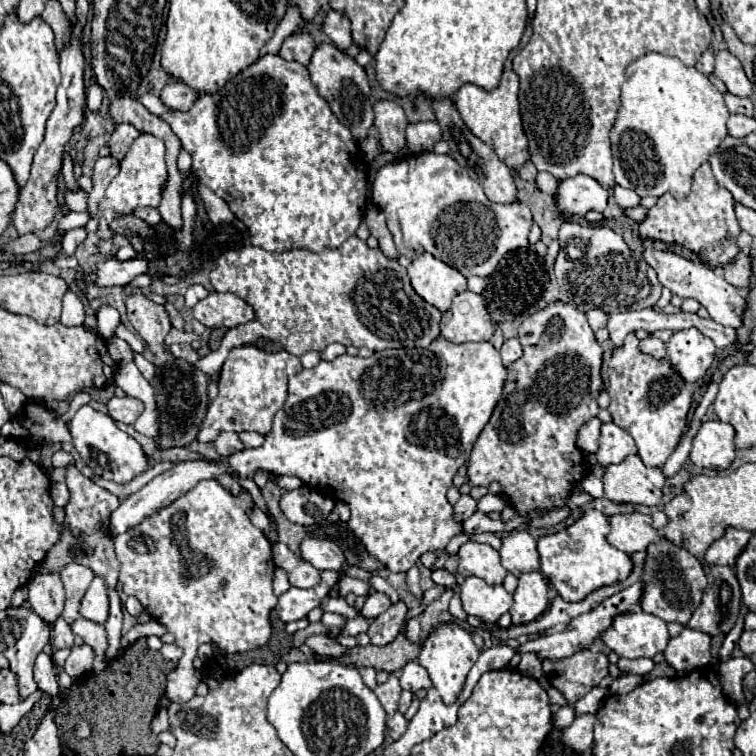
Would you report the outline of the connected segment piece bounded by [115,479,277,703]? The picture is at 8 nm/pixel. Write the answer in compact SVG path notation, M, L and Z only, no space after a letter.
M205 479L177 501L159 509L133 529L127 529L121 537L115 537L115 553L121 563L121 589L137 597L145 613L173 633L173 643L183 649L179 665L167 675L165 695L171 701L185 703L195 695L199 679L193 673L193 659L197 657L199 645L215 643L227 653L245 653L263 647L271 637L269 613L277 605L277 595L273 593L275 567L269 567L271 543L265 533L251 523L253 507L255 501L249 491L231 493L217 479Z

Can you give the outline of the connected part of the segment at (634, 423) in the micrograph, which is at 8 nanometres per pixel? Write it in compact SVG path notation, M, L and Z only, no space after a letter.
M629 333L621 347L613 349L609 359L609 385L607 393L611 397L609 413L613 423L625 429L637 445L637 455L649 467L661 467L667 457L675 451L681 441L681 433L687 423L687 413L691 407L691 389L685 379L673 369L669 359L655 359L641 353L639 339Z

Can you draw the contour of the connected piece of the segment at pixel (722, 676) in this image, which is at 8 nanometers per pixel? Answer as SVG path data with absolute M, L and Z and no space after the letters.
M741 657L741 659L727 659L727 661L721 661L719 667L717 667L717 673L719 673L719 681L721 681L721 687L725 691L725 695L729 697L729 701L739 707L743 705L743 689L741 689L741 681L743 677L747 675L753 669L753 663L749 657Z

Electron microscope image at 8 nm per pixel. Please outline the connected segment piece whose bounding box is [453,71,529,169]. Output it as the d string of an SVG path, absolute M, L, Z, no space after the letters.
M503 71L501 83L499 87L487 91L481 89L473 83L465 83L455 95L453 101L465 121L465 125L469 127L469 131L479 137L485 145L489 145L497 157L511 169L521 167L527 159L529 159L529 143L527 137L523 133L521 127L521 115L519 115L519 101L517 101L517 93L519 93L519 77L515 71Z

